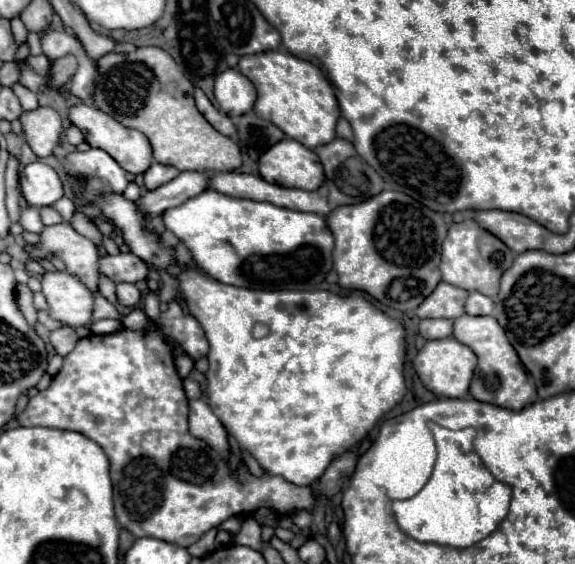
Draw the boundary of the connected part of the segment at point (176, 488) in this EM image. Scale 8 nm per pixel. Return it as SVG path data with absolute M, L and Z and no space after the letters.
M177 300L167 304L159 320L149 320L143 330L121 328L113 334L91 334L81 338L73 352L65 356L63 368L53 378L51 386L29 398L25 410L17 416L19 426L47 426L59 430L75 430L97 442L111 464L113 502L117 522L135 538L159 538L177 546L191 546L211 528L219 528L231 516L251 514L261 506L269 506L281 514L295 510L311 510L315 506L313 492L307 486L295 486L279 476L255 478L247 466L239 466L237 480L231 476L227 460L213 452L203 440L189 434L187 412L189 402L175 368L173 343L181 338L186 345L200 346L200 357L206 356L209 344L199 322L183 310Z

